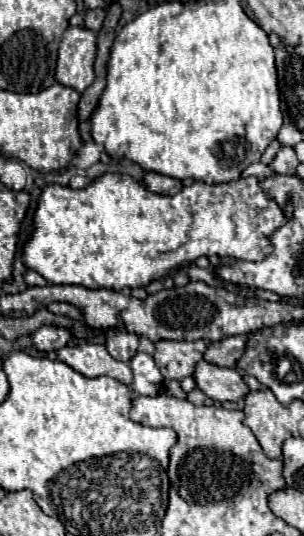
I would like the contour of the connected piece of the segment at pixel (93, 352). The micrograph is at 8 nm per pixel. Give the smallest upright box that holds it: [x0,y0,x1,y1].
[58,344,132,386]

